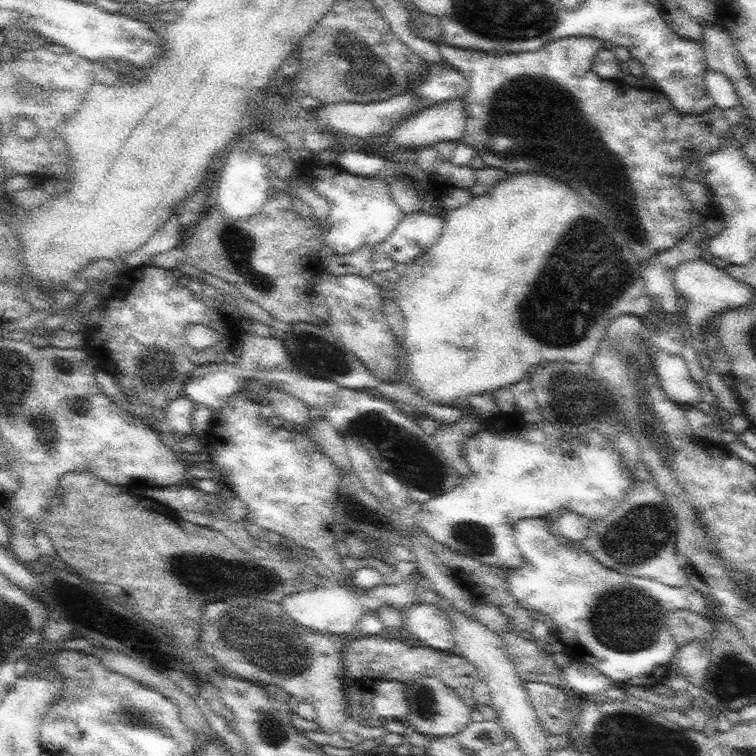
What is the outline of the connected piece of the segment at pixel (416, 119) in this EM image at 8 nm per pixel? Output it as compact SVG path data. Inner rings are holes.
M464 98L446 100L398 123L388 137L399 149L418 149L438 142L460 141L466 130Z

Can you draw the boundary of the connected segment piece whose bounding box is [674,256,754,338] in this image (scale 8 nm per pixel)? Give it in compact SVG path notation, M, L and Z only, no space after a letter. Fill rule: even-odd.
M700 256L698 259L684 261L676 267L674 274L675 289L686 299L686 316L688 316L691 336L701 338L702 323L714 315L728 311L736 307L748 305L754 299L754 290L739 280L739 276L727 273L727 271L710 263L710 258Z

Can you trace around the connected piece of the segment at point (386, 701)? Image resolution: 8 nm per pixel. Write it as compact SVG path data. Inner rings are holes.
M398 681L381 682L374 688L375 698L371 709L371 722L383 724L388 718L404 720L408 714L408 700L404 683Z

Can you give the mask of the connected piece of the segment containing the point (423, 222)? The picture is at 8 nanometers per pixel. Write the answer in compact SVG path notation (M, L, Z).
M428 212L406 214L380 247L394 259L394 264L410 263L438 241L442 236L444 223L444 218Z

